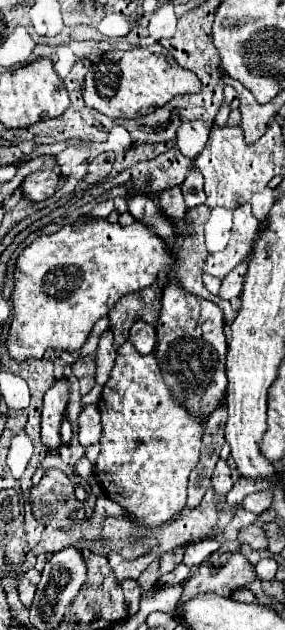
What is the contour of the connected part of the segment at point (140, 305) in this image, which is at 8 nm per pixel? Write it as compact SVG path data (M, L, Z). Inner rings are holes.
M159 278L153 286L147 286L145 290L139 290L137 294L129 294L125 298L119 298L119 302L109 310L109 322L111 330L115 334L115 348L119 348L127 336L129 328L135 320L143 320L147 324L157 322L157 310L155 310L155 300L157 300L157 290L159 290Z

